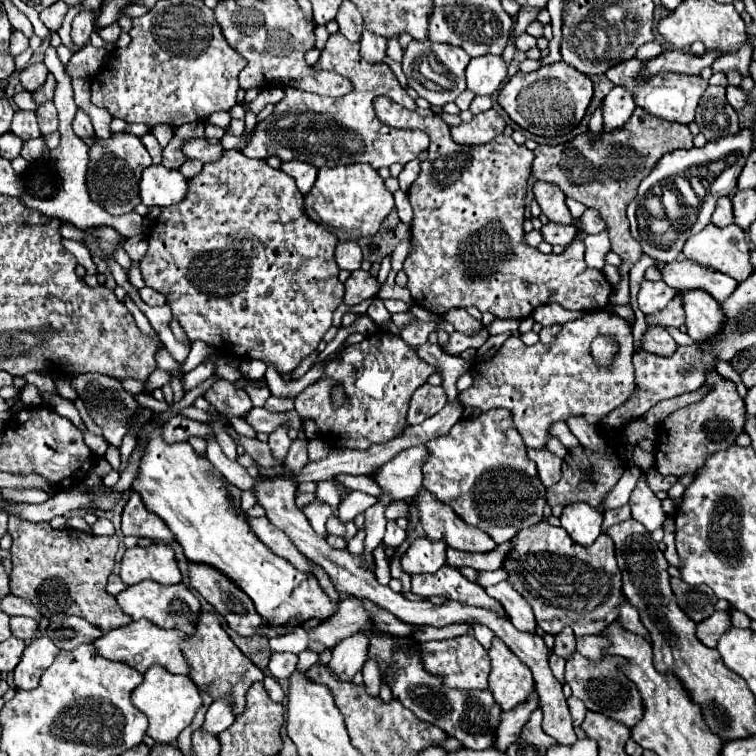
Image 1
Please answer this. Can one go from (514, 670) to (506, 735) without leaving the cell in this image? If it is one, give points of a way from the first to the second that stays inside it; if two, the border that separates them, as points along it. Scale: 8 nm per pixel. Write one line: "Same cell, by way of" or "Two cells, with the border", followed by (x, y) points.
Two cells, with the border (502, 711), (510, 711), (511, 709), (514, 709), (516, 706), (519, 706), (521, 703), (527, 702), (527, 699), (530, 698), (532, 690), (535, 689)

